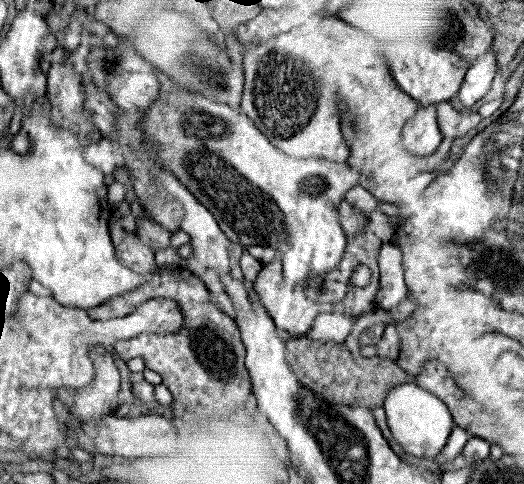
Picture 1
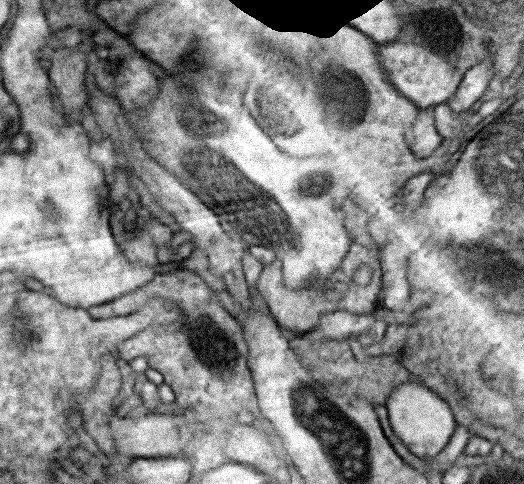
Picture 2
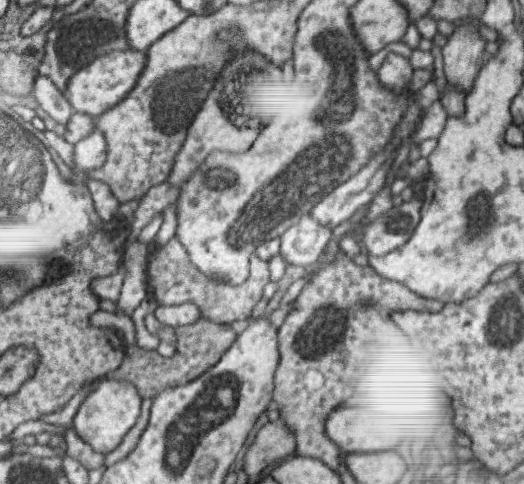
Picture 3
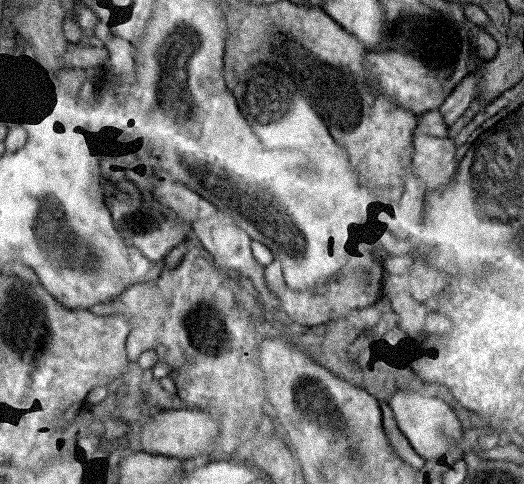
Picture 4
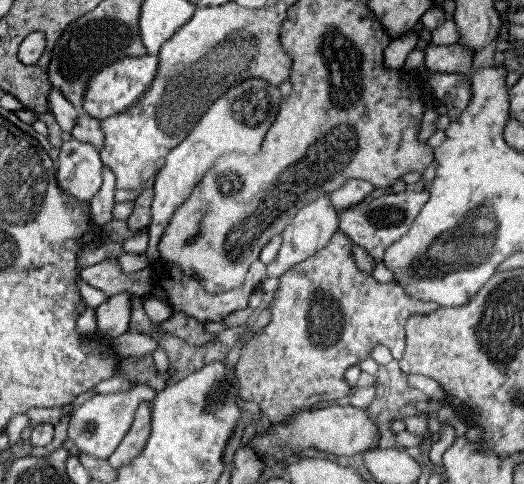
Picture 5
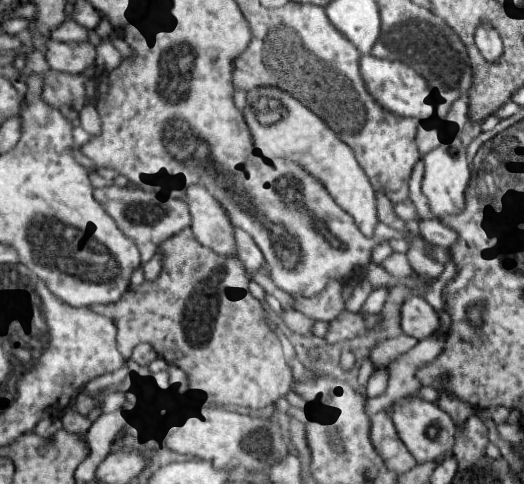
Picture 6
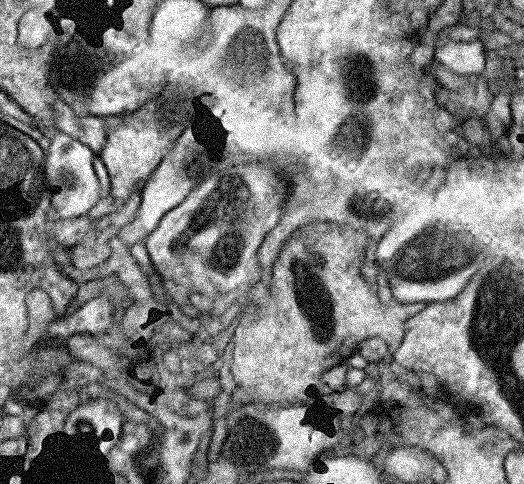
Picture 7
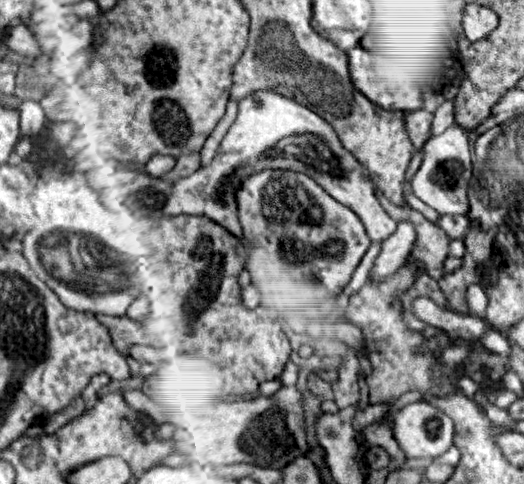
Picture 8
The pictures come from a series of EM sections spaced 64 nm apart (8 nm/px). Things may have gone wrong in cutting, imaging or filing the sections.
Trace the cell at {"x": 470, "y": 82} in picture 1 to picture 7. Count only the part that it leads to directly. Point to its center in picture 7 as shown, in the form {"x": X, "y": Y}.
{"x": 65, "y": 120}

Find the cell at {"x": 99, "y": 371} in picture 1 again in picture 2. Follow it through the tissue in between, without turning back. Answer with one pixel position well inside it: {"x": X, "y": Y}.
{"x": 97, "y": 409}

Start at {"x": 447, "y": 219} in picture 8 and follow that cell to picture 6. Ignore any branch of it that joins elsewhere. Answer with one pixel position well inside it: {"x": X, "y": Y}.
{"x": 433, "y": 230}

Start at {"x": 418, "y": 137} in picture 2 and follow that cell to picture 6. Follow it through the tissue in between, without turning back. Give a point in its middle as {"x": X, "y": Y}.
{"x": 446, "y": 170}

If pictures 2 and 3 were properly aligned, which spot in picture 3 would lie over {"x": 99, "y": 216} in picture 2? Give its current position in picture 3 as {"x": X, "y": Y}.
{"x": 430, "y": 209}

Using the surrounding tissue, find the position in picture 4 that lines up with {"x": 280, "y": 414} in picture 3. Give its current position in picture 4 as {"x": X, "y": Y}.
{"x": 251, "y": 417}

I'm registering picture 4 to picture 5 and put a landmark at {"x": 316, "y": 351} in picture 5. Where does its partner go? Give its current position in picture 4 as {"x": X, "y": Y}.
{"x": 215, "y": 354}

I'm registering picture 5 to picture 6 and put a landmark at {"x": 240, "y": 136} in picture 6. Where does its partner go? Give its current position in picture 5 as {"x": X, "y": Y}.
{"x": 283, "y": 136}

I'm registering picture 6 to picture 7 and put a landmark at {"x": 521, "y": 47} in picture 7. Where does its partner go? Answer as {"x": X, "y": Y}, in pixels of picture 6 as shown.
{"x": 7, "y": 44}

